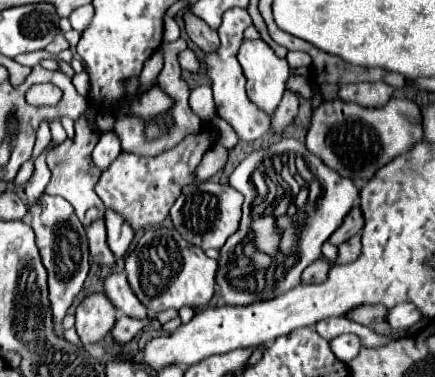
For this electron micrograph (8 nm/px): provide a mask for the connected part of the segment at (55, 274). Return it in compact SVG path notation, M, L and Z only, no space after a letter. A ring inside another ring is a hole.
M41 195L39 203L31 207L31 227L37 235L37 247L43 265L49 271L49 299L55 317L55 331L57 335L63 335L61 319L65 317L75 295L81 291L89 271L89 249L85 241L85 229L79 223L73 205L63 197L51 197L51 195Z

